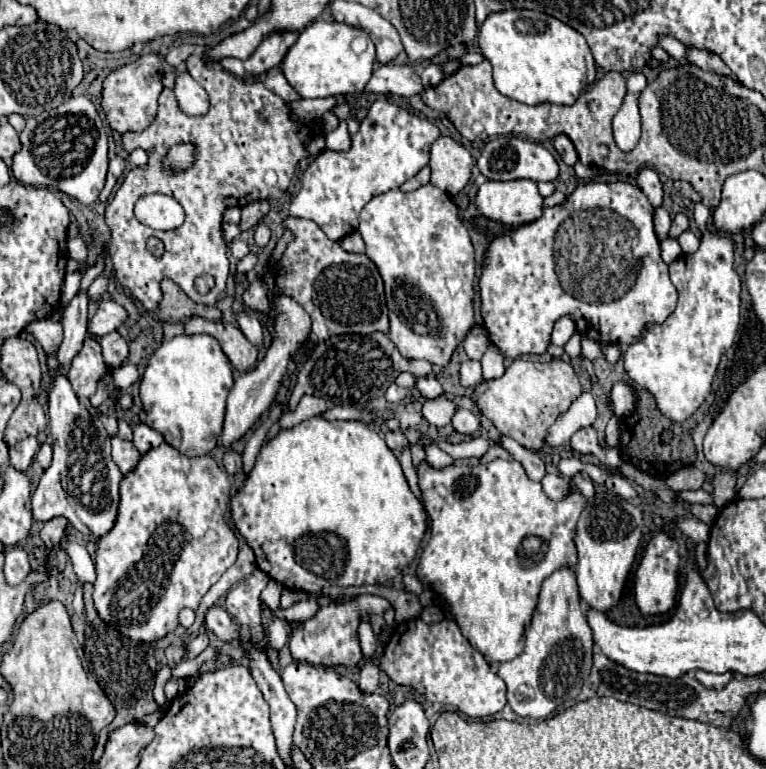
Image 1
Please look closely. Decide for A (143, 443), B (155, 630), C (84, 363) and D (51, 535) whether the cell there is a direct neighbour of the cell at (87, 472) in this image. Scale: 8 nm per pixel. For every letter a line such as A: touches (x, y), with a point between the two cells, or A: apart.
A: apart
B: touches (118, 510)
C: touches (74, 389)
D: touches (58, 516)

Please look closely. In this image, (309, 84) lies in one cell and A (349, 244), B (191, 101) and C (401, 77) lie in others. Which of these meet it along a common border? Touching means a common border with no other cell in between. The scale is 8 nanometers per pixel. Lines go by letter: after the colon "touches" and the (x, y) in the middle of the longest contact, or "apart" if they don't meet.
A: apart
B: apart
C: touches (369, 78)

